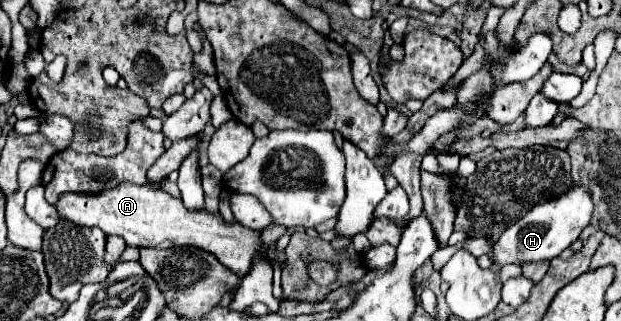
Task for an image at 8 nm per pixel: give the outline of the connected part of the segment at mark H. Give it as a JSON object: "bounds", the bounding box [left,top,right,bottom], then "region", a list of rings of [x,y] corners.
{"bounds":[492,186,592,270],"region":[[[576,186],[568,194],[562,194],[556,200],[534,206],[524,218],[514,222],[504,230],[504,234],[494,242],[492,262],[496,270],[502,270],[506,264],[528,264],[528,262],[544,262],[562,254],[574,240],[578,240],[584,226],[592,216],[592,200],[586,188]]]}

